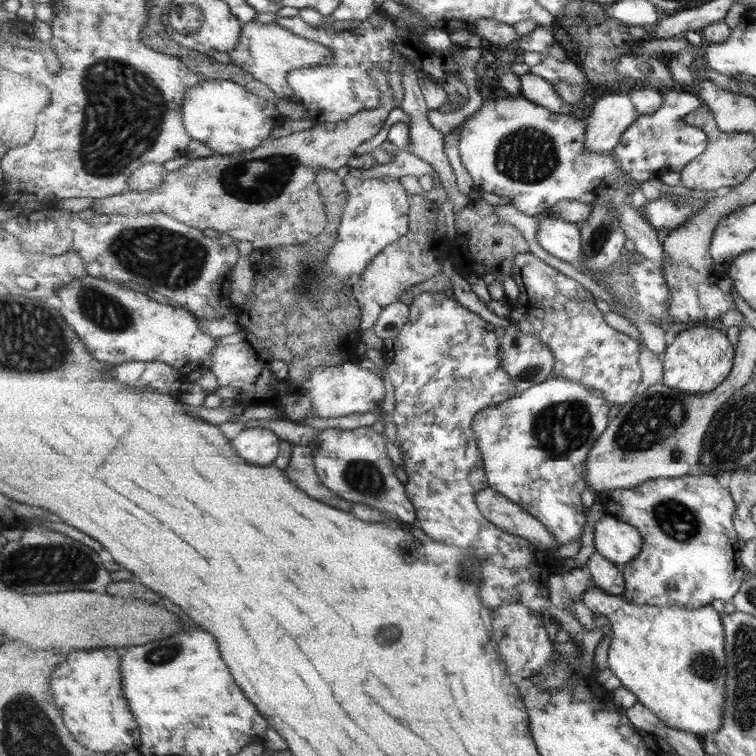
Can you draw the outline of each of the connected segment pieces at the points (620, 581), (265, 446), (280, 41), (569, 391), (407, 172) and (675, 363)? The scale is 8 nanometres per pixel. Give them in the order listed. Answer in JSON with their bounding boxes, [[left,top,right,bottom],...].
[[587,551,626,595],[232,427,281,466],[229,21,335,100],[474,376,611,546],[352,142,438,180],[662,326,735,395]]

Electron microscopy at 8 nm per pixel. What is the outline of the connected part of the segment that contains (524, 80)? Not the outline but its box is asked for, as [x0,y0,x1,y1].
[519,70,574,114]

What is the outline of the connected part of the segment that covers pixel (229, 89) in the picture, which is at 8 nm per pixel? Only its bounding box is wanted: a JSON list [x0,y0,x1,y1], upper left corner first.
[182,77,280,155]

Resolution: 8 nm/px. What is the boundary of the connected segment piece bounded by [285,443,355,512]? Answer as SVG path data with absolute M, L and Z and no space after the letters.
M291 443L291 457L285 469L288 477L309 496L325 501L345 512L352 512L354 501L347 500L333 492L316 473L313 451L309 445Z

